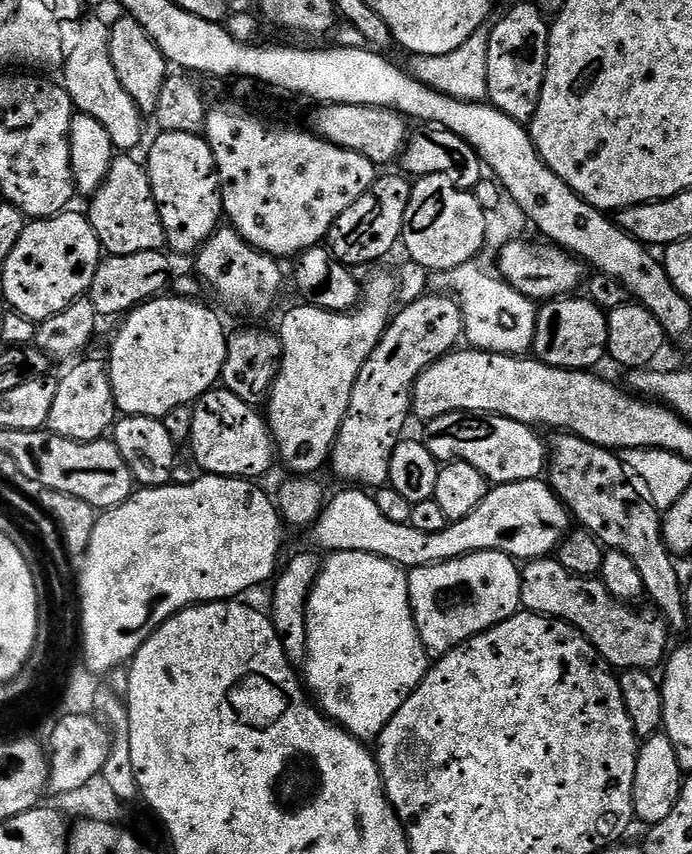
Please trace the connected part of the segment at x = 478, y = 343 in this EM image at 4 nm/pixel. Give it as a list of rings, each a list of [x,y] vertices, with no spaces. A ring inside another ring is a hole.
[[[471,260],[446,273],[447,291],[460,301],[464,315],[463,339],[469,340],[473,349],[482,352],[501,352],[507,356],[527,353],[532,346],[537,305],[518,294],[518,290],[514,290],[514,286],[510,286],[493,269],[491,272],[480,263]]]

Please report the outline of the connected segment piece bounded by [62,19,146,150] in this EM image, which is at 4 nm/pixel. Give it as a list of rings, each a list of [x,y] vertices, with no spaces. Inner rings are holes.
[[[86,20],[79,25],[81,28],[76,41],[73,44],[71,41],[70,51],[62,65],[62,83],[77,113],[98,118],[98,122],[106,126],[106,134],[110,134],[113,149],[136,150],[132,148],[138,147],[144,136],[145,113],[140,111],[134,98],[122,90],[122,82],[118,82],[118,74],[110,58],[109,25],[100,20]]]

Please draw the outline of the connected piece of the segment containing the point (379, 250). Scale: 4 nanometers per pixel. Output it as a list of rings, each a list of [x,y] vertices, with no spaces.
[[[377,175],[376,181],[332,223],[327,234],[326,244],[333,256],[344,264],[372,264],[392,252],[392,247],[401,243],[404,235],[404,219],[406,206],[410,202],[413,181],[407,175],[384,176]]]

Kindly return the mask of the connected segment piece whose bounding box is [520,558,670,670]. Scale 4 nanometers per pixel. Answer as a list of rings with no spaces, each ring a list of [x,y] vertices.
[[[541,558],[529,560],[523,565],[520,574],[520,602],[527,611],[572,624],[596,647],[600,659],[613,669],[652,670],[655,664],[660,666],[665,663],[669,651],[670,628],[659,612],[639,612],[636,606],[616,600],[600,579],[574,574],[566,570],[559,559]]]

